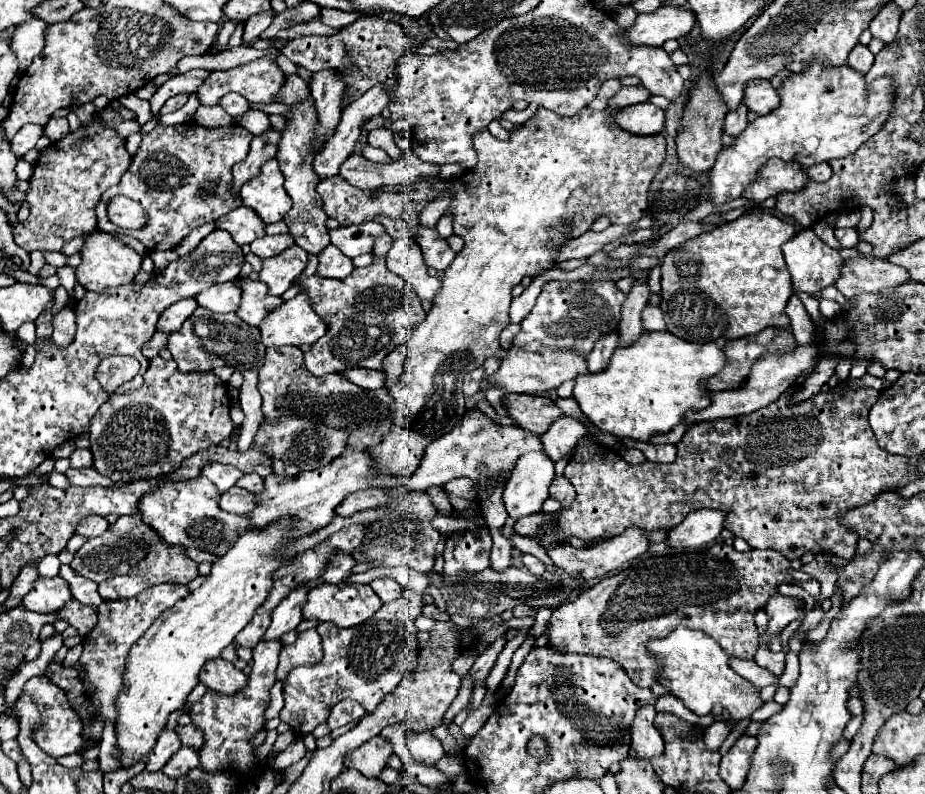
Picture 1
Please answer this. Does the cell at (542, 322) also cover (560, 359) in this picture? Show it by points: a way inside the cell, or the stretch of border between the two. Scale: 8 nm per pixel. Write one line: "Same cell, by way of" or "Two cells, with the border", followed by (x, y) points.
Two cells, with the border (522, 350), (535, 352), (543, 347), (555, 349), (578, 349), (579, 351), (581, 351), (581, 353), (583, 353), (583, 355), (587, 355)

